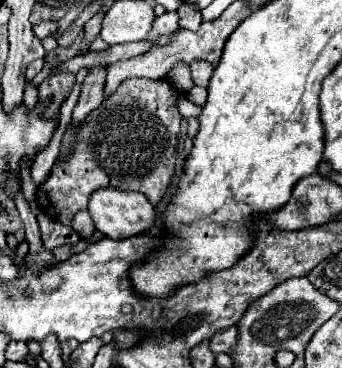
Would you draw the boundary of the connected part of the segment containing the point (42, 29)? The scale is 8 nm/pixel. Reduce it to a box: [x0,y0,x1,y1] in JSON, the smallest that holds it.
[33,22,57,40]

